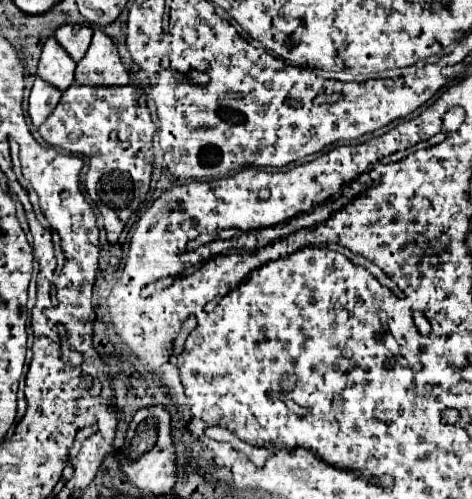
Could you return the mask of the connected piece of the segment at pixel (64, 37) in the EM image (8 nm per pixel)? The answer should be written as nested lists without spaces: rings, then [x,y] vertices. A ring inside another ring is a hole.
[[[65,25],[55,31],[55,39],[73,61],[79,61],[89,49],[93,29],[87,25]]]

